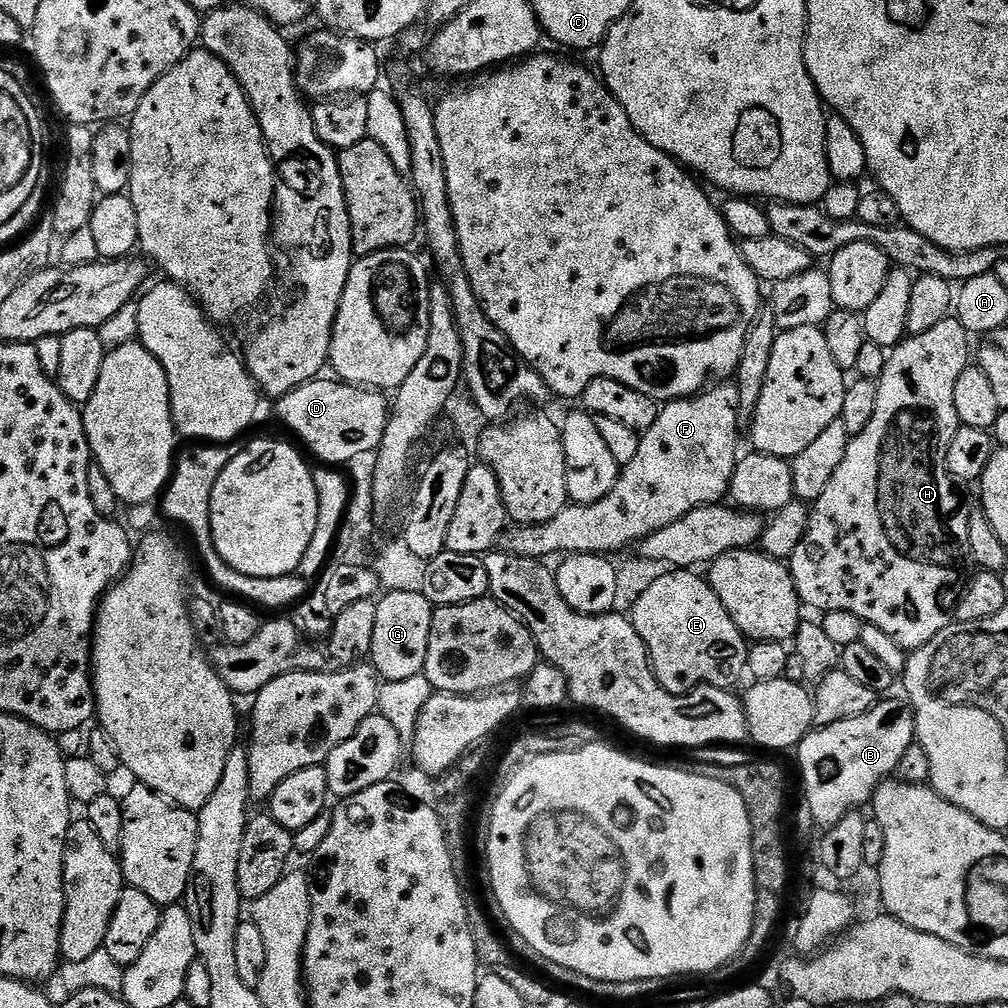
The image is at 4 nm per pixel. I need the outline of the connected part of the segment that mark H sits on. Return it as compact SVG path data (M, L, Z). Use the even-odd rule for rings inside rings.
M949 318L938 322L938 326L926 330L926 334L908 336L900 341L895 348L888 352L888 361L882 370L876 389L878 402L874 405L874 418L866 425L862 434L851 437L846 446L846 458L842 458L834 478L822 490L817 500L810 504L810 522L802 542L798 542L798 550L790 558L790 567L796 592L800 596L801 605L817 608L820 614L834 610L846 610L846 614L854 614L865 624L878 626L885 634L890 634L898 646L906 650L915 650L926 646L942 630L946 630L952 623L956 614L956 607L960 595L964 593L966 575L964 567L970 564L970 526L968 525L969 505L964 505L962 497L956 493L957 481L952 479L950 470L946 466L946 450L953 440L954 434L962 427L958 418L958 410L954 410L954 382L958 382L958 374L969 367L970 352L968 356L968 340L970 333L964 329L962 322Z

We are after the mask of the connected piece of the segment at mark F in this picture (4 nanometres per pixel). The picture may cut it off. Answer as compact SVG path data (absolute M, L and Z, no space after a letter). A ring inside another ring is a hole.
M716 382L685 400L667 401L661 407L654 426L650 426L641 435L634 462L621 467L618 482L606 498L593 504L569 503L567 508L554 514L554 518L550 518L550 522L545 524L509 527L502 537L503 551L512 556L543 561L548 558L544 556L559 557L561 554L578 552L613 554L612 552L620 552L631 544L632 547L639 545L650 534L678 522L678 518L690 514L695 508L721 503L728 496L728 487L732 484L738 459L736 435L740 431L740 399L735 383Z

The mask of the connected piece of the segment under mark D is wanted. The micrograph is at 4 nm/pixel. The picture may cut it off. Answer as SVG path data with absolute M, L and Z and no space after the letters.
M324 379L309 380L307 384L279 397L275 404L281 422L297 436L295 439L305 449L308 447L320 459L317 461L325 465L344 466L340 464L366 454L373 455L388 425L390 408L387 397L373 389Z

